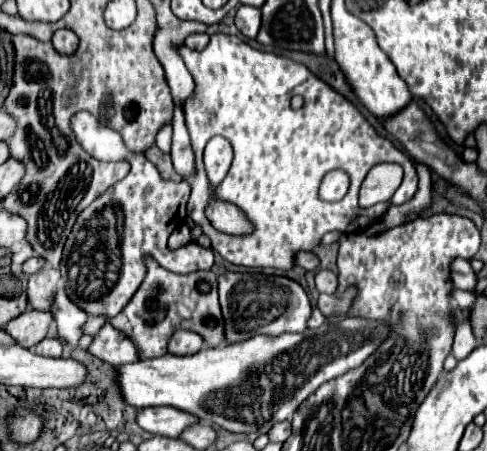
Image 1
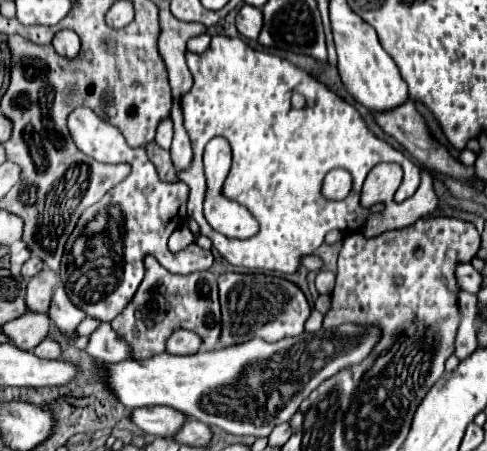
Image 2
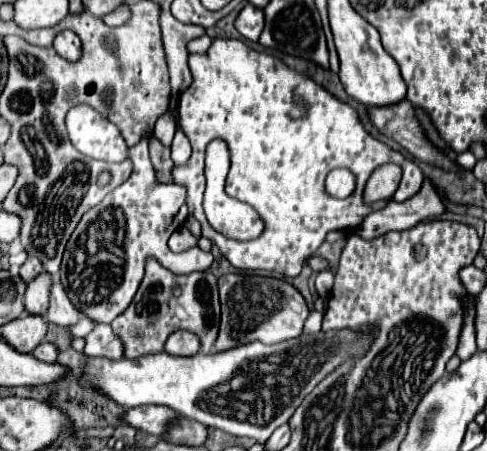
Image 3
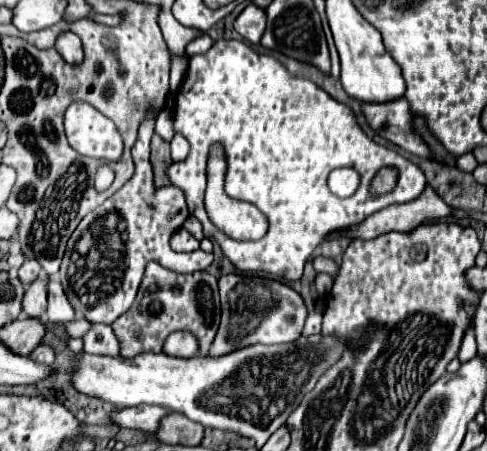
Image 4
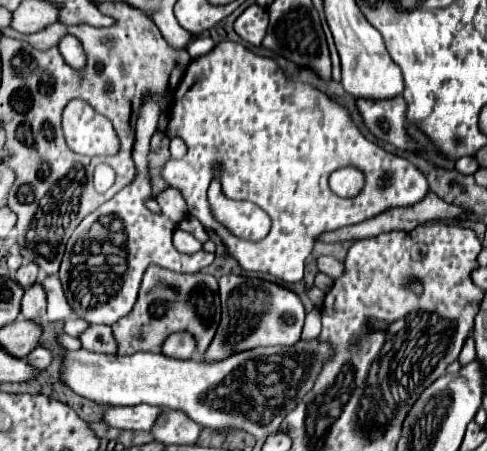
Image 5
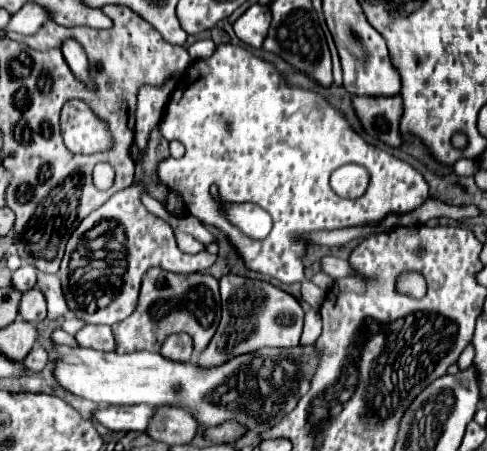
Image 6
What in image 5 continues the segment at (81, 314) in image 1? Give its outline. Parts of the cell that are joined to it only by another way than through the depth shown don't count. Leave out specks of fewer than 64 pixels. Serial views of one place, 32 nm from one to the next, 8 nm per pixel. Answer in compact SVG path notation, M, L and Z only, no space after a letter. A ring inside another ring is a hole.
M48 276L44 278L44 290L46 290L46 296L48 296L48 320L50 322L58 322L58 320L68 320L72 318L72 308L64 296L64 290L62 290L62 284L56 276Z

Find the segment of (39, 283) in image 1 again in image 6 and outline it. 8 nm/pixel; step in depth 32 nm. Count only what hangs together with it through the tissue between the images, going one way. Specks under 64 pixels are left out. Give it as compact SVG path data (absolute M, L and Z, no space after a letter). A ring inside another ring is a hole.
M32 288L22 294L20 300L20 316L28 322L42 322L46 318L46 300L38 288Z

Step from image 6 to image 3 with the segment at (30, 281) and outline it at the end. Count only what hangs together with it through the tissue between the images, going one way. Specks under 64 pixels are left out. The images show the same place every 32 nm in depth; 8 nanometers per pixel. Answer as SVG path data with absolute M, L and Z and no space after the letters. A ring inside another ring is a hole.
M28 258L28 260L24 262L24 266L20 268L20 276L22 276L24 282L30 282L30 280L36 278L40 272L42 272L42 264L40 264L36 258Z

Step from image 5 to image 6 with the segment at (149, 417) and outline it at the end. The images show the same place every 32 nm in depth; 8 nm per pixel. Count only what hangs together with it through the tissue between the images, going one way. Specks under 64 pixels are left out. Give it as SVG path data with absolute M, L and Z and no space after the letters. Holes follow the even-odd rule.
M136 404L136 406L108 406L98 410L94 416L108 430L144 432L150 426L150 420L154 418L154 414L156 414L156 408L148 404Z

